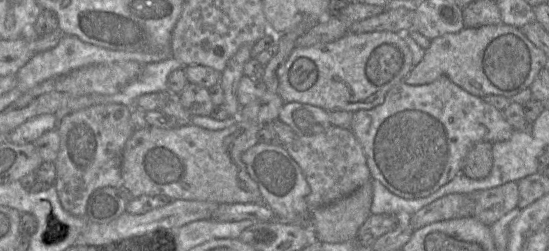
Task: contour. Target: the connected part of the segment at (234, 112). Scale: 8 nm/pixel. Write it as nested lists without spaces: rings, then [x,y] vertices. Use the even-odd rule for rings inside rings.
[[[242,45],[228,60],[221,73],[220,84],[224,92],[223,105],[231,118],[237,117],[241,108],[237,99],[237,90],[240,79],[244,76],[244,66],[251,58],[253,45]]]

